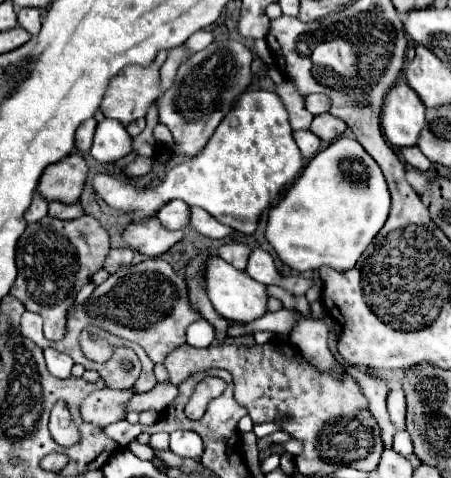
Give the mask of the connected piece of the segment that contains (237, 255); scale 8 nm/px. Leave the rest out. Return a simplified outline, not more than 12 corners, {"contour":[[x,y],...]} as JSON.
{"contour":[[247,244],[221,246],[217,254],[237,270],[245,270],[251,248]]}

